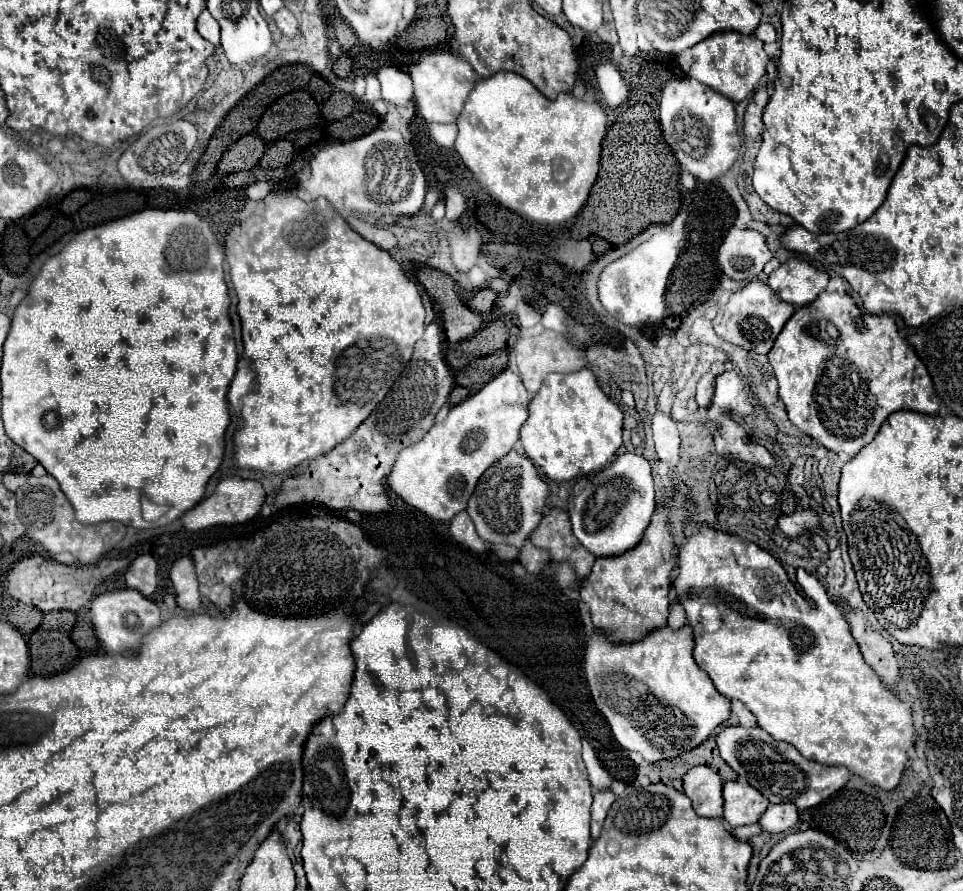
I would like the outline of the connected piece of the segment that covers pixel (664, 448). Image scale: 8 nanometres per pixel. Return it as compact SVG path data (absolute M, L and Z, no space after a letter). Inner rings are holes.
M656 412L652 418L652 434L654 434L654 446L658 458L664 460L670 466L670 470L674 470L678 462L678 446L680 446L676 422L668 414Z

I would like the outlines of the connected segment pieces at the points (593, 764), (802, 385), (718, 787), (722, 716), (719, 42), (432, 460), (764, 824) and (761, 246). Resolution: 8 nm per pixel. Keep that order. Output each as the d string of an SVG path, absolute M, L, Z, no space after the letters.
M582 738L582 748L584 748L584 762L586 762L586 768L588 768L588 776L590 776L590 782L592 782L592 788L596 790L604 790L604 788L610 788L612 784L612 778L608 776L606 768L601 762L598 762L590 742L586 738Z
M822 292L812 304L798 308L784 324L768 362L778 380L778 394L786 404L790 422L806 436L820 442L824 448L854 458L866 444L870 444L882 422L900 410L914 410L920 414L938 414L940 398L934 392L926 366L920 362L912 346L900 338L890 316L872 316L862 312L854 298L838 292Z
M694 766L684 774L684 794L692 800L692 808L696 810L698 816L708 816L708 818L722 818L722 780L720 776L710 770L708 766Z
M579 602L578 615L586 646L584 674L592 700L624 748L640 752L648 762L676 758L704 742L730 716L730 700L716 690L692 658L694 640L688 626L680 630L666 626L638 642L612 646L592 625L586 604Z
M716 32L696 46L678 54L678 62L682 70L702 82L704 86L724 94L732 102L742 102L754 94L756 84L766 74L768 54L764 52L764 44L756 36L742 36L736 32Z
M504 370L494 380L490 380L480 392L476 392L474 396L466 398L464 402L452 406L446 420L440 424L434 424L420 442L404 448L398 454L398 460L388 476L390 488L404 502L418 508L426 516L440 520L440 522L448 522L454 514L458 514L466 508L468 498L472 496L480 476L496 460L500 460L504 454L508 454L514 448L514 444L518 442L518 432L528 418L528 404L530 404L530 394L528 394L528 390L524 390L524 384L518 378L518 374L514 374L512 370Z
M772 804L760 816L760 828L768 834L778 834L790 830L798 822L798 810L792 804Z
M732 226L716 252L718 268L732 280L754 280L772 258L762 234Z

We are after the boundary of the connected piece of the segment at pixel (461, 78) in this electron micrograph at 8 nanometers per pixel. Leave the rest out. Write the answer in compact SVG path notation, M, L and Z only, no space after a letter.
M438 52L422 58L410 66L410 78L414 82L414 104L418 114L426 122L456 122L474 82L478 80L472 66L456 54Z

